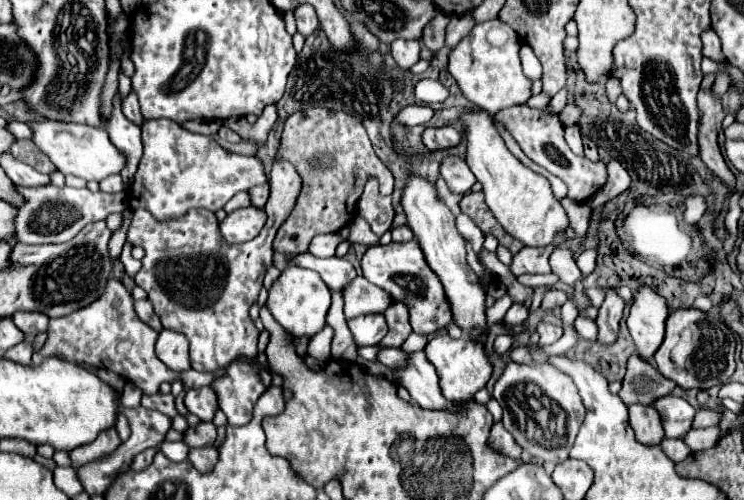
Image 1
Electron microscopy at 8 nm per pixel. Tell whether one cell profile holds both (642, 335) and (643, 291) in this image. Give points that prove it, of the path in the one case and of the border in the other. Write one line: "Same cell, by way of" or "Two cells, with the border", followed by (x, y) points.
Same cell, by way of (638, 323)

